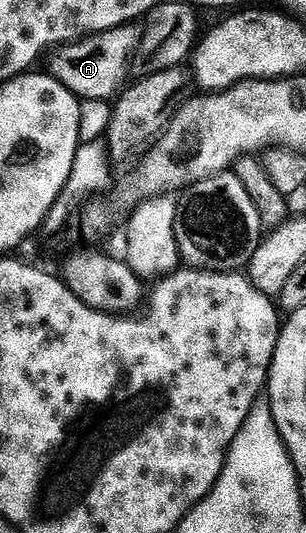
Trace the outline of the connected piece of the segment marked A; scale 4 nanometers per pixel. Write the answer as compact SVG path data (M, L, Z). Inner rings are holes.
M127 24L99 34L89 34L79 42L72 42L59 49L51 57L55 58L50 62L49 73L80 100L113 99L127 85L126 77L130 74L130 66L132 70L143 33L141 25L138 27L138 24ZM114 93L116 94L113 96Z

